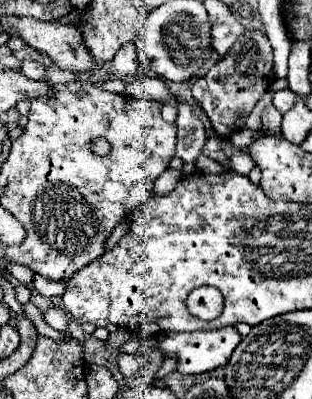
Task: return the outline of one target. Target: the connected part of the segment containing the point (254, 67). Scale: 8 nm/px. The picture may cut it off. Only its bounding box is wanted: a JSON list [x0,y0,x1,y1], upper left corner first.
[192,31,274,137]

